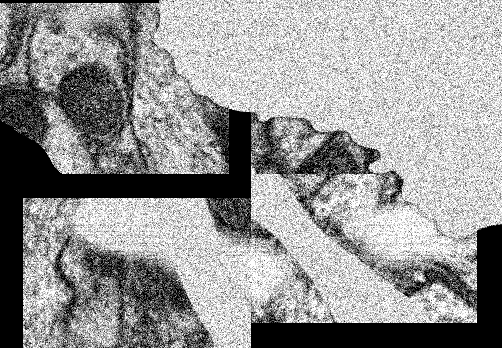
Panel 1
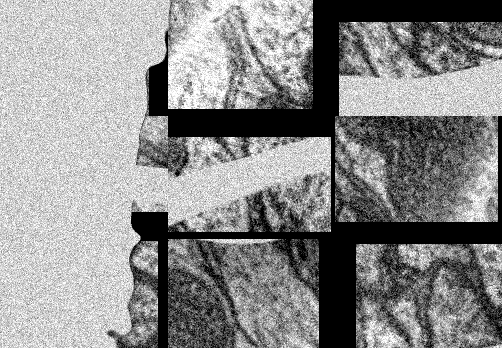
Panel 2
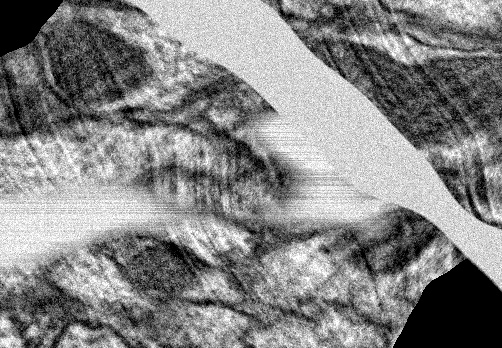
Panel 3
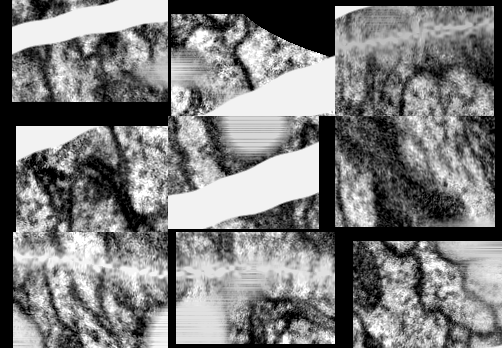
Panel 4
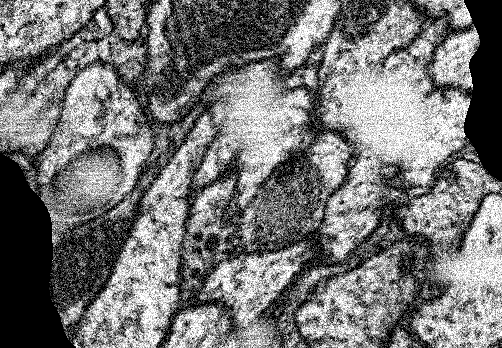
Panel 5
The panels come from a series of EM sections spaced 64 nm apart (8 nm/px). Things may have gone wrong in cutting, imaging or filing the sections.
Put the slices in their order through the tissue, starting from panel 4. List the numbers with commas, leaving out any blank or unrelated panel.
4, 5, 3, 2, 1

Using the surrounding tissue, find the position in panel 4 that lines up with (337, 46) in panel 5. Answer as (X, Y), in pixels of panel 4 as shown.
(367, 309)

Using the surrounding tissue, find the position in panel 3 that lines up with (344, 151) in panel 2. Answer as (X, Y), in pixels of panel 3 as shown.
(434, 44)

